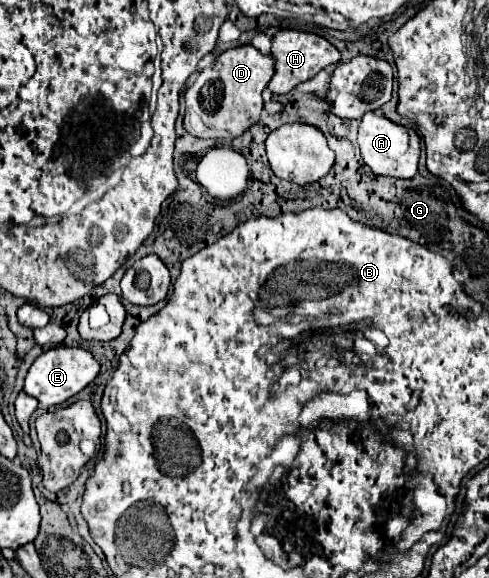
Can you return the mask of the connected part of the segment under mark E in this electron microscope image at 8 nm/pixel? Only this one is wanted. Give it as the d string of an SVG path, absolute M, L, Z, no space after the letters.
M51 347L45 353L41 353L35 363L31 365L27 377L25 377L25 393L33 395L41 407L53 407L65 403L69 397L85 389L95 377L99 375L99 363L93 359L93 355L81 347Z

